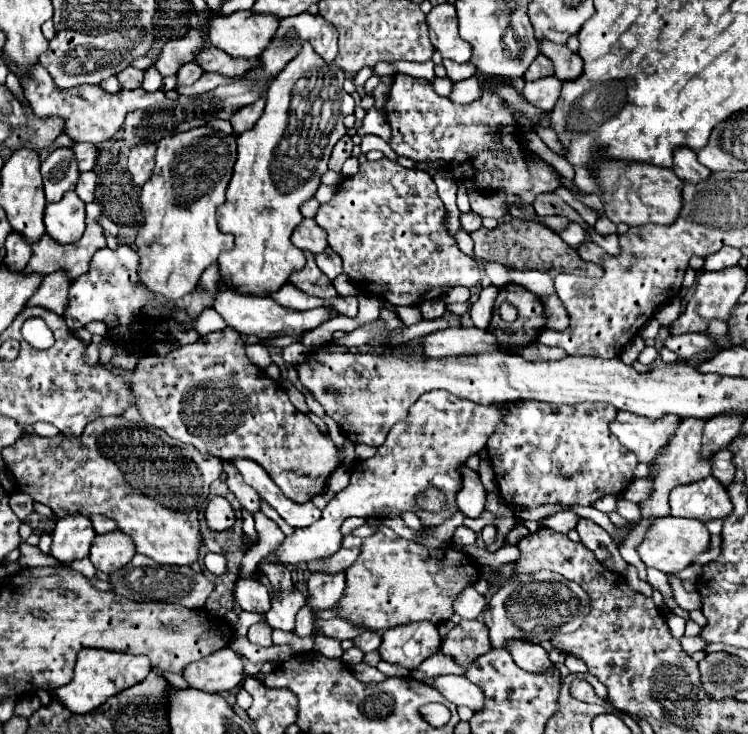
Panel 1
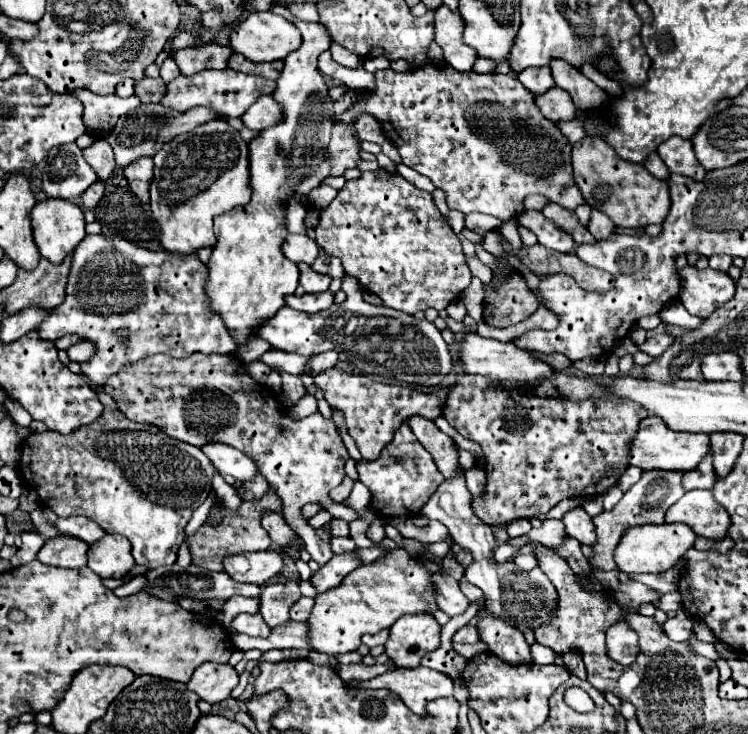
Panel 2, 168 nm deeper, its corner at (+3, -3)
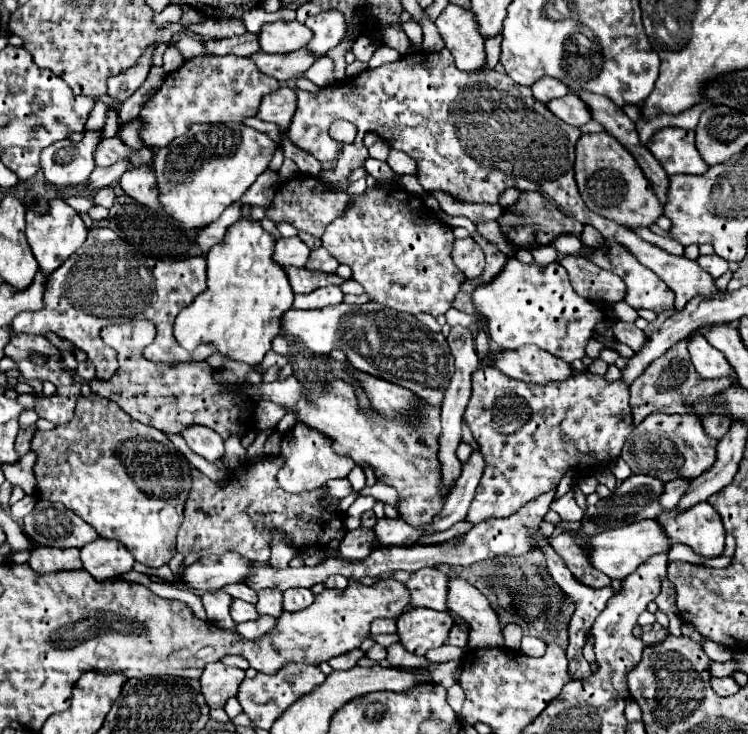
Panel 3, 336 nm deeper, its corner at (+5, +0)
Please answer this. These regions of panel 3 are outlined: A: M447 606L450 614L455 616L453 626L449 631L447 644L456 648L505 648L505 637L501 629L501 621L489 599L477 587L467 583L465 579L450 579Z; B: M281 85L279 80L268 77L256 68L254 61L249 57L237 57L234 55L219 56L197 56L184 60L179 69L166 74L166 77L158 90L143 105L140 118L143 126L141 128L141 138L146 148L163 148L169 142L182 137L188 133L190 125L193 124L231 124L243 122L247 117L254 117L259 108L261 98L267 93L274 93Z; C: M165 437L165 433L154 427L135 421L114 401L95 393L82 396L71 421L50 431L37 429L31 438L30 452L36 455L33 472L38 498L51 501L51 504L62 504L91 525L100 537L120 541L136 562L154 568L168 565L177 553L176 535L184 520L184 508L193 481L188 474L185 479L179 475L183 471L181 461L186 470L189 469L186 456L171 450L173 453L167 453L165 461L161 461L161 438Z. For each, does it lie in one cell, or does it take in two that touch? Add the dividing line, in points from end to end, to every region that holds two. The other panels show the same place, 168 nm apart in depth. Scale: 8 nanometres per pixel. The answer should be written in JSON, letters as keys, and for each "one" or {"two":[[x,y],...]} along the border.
{"A":{"two":[[455,618],[459,617],[468,628],[468,647]]},"B":"one","C":"one"}

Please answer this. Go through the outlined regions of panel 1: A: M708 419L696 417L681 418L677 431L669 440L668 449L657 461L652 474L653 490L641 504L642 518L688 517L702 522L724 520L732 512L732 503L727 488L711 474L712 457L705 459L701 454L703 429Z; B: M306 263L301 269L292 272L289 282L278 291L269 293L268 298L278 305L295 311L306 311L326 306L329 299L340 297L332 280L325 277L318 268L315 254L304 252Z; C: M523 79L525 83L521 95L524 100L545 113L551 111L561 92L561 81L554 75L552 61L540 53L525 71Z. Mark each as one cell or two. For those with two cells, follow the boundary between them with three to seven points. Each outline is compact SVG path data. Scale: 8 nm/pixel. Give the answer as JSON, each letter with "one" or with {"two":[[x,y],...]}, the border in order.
{"A":{"two":[[711,474],[703,479],[678,484],[668,496],[668,506],[671,513]]},"B":{"two":[[288,282],[291,282],[309,295],[319,296],[325,302]]},"C":{"two":[[553,75],[539,78],[525,81]]}}

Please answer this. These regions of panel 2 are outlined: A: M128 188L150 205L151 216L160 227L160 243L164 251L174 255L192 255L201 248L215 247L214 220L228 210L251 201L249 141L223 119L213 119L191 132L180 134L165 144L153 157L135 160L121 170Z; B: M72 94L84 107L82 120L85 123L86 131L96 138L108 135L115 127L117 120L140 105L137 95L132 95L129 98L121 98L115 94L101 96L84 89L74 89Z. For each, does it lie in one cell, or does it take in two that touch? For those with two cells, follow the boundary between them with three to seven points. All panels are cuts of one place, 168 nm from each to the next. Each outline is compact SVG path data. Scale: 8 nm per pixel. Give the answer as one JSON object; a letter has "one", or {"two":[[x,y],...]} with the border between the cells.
{"A":{"two":[[152,157],[153,176],[149,186],[149,203]]},"B":"one"}

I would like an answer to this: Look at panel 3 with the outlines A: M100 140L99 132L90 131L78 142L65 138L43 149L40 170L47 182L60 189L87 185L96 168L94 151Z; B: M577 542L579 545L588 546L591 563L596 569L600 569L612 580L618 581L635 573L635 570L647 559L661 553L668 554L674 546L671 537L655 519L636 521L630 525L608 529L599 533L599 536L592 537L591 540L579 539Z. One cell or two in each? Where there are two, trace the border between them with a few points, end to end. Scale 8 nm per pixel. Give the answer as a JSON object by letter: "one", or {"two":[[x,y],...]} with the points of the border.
{"A":"one","B":"one"}

